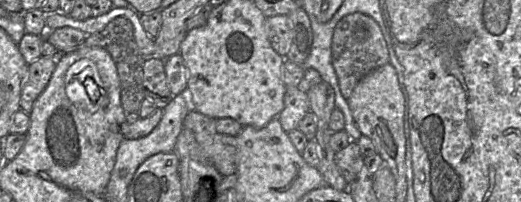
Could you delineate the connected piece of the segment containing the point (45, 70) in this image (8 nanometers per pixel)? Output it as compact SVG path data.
M44 56L29 64L20 99L20 108L27 114L31 113L35 100L47 87L56 64L57 58Z

